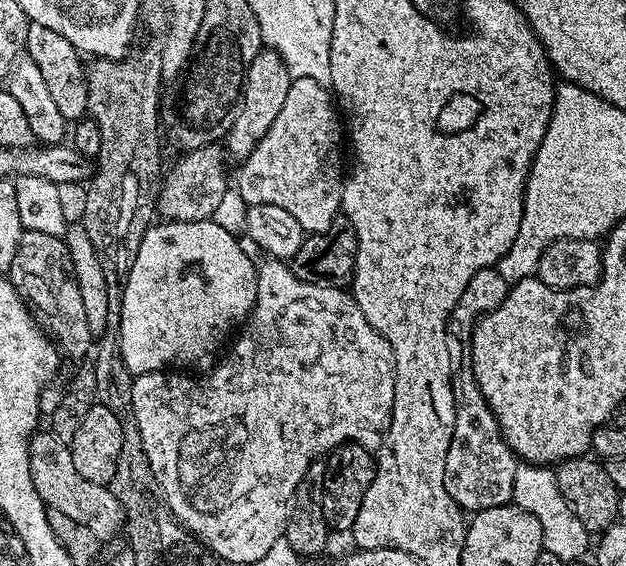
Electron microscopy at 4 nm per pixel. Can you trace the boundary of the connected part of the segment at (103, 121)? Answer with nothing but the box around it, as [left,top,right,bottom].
[80,39,164,417]

